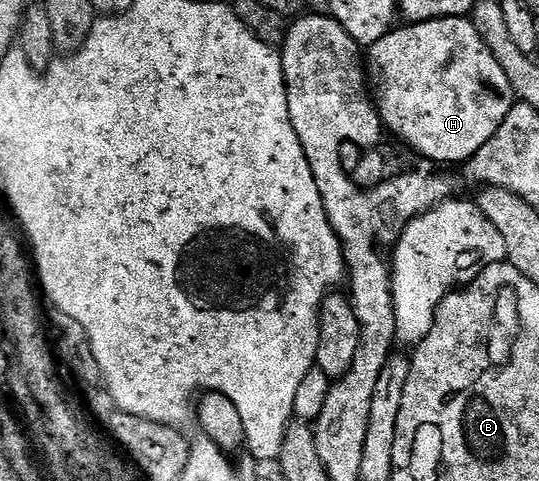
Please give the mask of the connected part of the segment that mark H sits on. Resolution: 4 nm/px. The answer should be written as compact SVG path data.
M445 16L439 20L429 20L419 24L407 23L402 27L406 28L395 27L387 32L384 38L380 38L368 48L368 84L371 89L378 88L378 96L376 92L378 115L381 116L383 125L389 131L391 128L408 147L415 148L424 159L435 160L438 164L459 163L458 165L461 165L463 162L471 160L480 150L480 146L484 146L484 142L488 142L488 138L492 138L492 134L496 134L496 130L500 130L504 118L508 118L508 114L513 110L516 97L508 82L508 74L504 74L504 70L500 66L500 62L496 62L492 50L488 50L484 38L476 30L473 19L461 16Z

